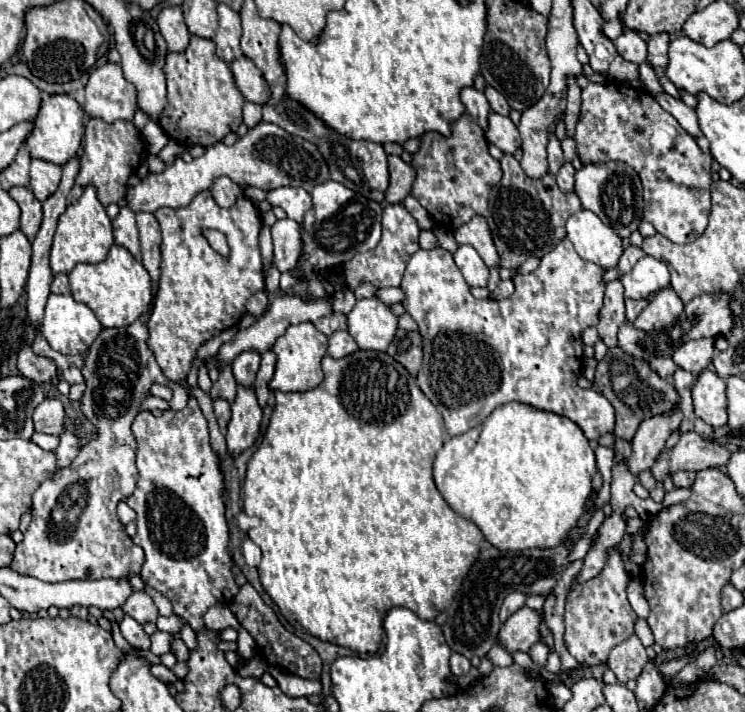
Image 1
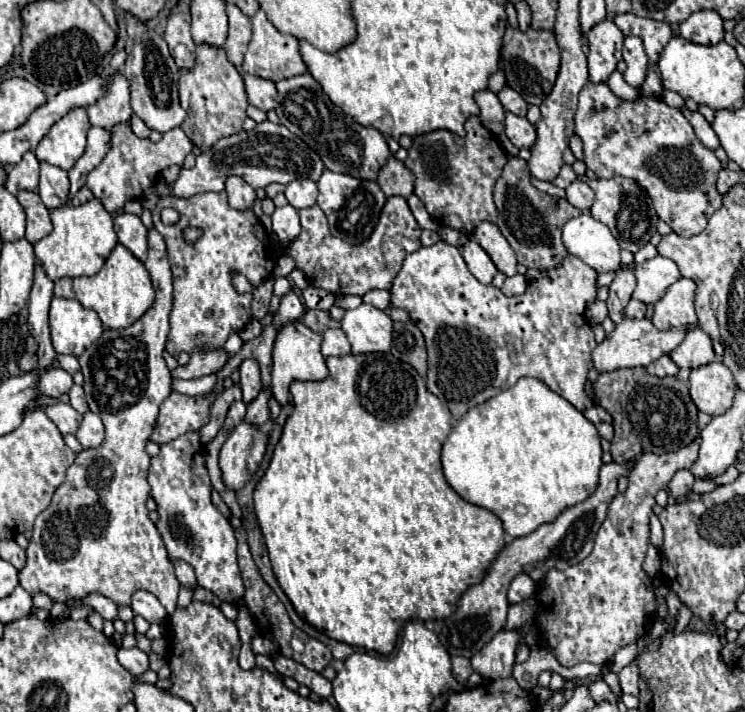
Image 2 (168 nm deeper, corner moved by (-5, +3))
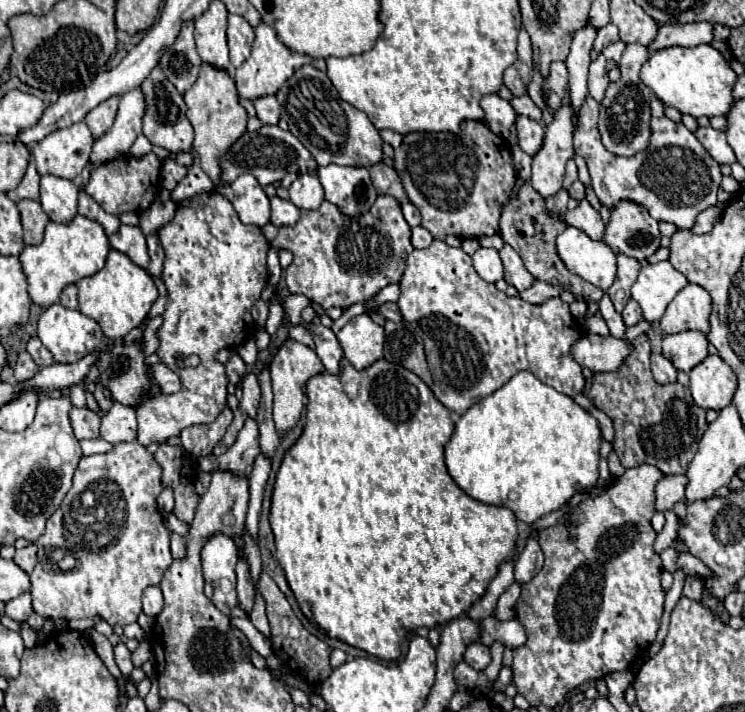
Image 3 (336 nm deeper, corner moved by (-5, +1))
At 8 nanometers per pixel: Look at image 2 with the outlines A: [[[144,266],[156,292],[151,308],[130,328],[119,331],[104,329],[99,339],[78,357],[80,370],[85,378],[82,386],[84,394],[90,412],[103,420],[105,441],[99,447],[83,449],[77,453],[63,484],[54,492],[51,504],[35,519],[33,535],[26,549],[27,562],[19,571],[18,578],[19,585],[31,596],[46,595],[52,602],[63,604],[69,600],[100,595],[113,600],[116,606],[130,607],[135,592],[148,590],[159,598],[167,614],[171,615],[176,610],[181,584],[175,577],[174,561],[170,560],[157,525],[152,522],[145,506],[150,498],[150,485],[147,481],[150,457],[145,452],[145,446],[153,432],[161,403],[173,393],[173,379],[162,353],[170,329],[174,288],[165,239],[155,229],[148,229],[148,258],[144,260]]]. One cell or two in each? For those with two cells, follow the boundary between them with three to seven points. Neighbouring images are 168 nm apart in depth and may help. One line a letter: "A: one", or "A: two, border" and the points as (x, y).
A: one

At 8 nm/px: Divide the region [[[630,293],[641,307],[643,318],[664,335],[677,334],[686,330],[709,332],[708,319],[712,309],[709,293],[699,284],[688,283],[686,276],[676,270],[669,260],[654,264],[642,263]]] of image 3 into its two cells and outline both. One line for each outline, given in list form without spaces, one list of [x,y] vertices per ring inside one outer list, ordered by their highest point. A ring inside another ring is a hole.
[[[669,260],[642,263],[630,293],[641,307],[643,318],[657,327],[667,305],[687,284],[686,276],[676,270]]]
[[[688,283],[667,305],[657,329],[664,335],[686,330],[709,332],[711,297],[699,284]]]

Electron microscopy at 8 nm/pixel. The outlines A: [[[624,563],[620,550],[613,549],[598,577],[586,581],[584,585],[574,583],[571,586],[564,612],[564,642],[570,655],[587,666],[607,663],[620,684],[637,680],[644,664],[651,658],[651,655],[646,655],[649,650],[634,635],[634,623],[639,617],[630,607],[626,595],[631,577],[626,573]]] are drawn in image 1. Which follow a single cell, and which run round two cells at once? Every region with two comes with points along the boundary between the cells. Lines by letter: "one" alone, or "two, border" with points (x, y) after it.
A: two, border (633, 635), (622, 640), (611, 650), (608, 654), (607, 662)

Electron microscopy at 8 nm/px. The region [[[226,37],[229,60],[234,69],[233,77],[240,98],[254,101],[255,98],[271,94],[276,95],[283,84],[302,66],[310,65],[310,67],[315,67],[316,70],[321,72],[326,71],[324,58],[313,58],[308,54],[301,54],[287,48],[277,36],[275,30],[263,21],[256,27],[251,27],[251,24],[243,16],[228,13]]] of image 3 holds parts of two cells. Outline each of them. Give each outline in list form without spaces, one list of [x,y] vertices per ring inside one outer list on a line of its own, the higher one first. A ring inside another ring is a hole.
[[[228,13],[226,37],[230,64],[235,69],[250,56],[254,42],[254,27],[251,27],[243,16]]]
[[[262,21],[254,27],[254,42],[249,58],[241,66],[233,70],[233,77],[240,98],[254,101],[255,98],[271,94],[276,95],[276,92],[282,88],[283,84],[291,78],[294,72],[300,70],[300,67],[308,65],[315,67],[316,70],[321,72],[326,71],[324,58],[313,58],[308,54],[301,54],[300,52],[291,50],[291,48],[287,48],[281,42],[275,30]]]

